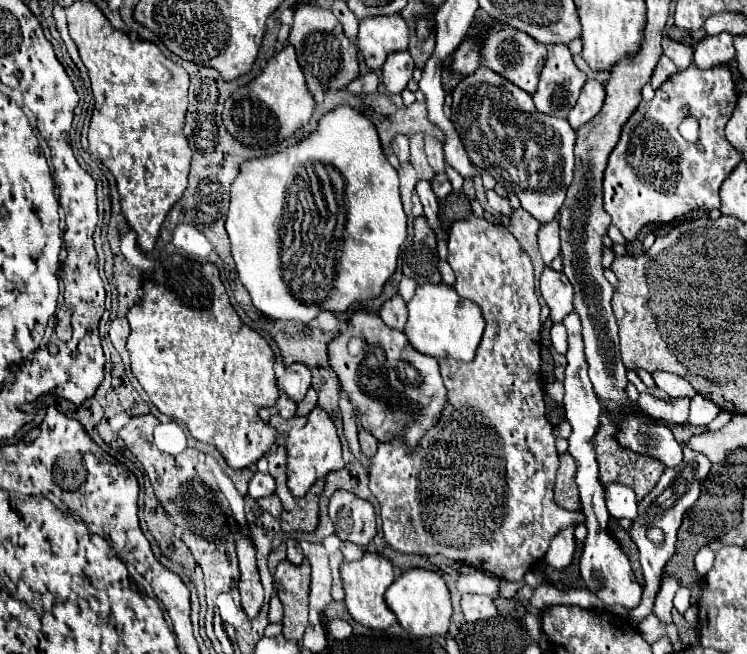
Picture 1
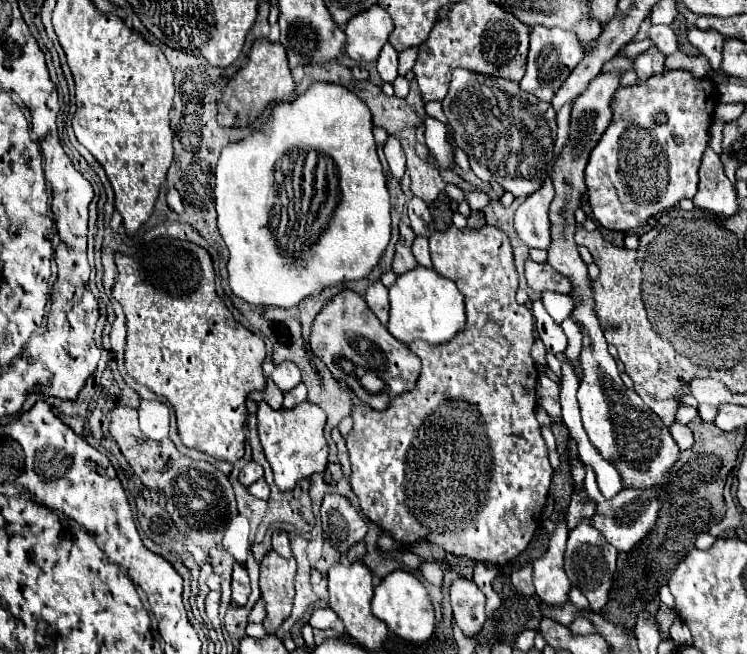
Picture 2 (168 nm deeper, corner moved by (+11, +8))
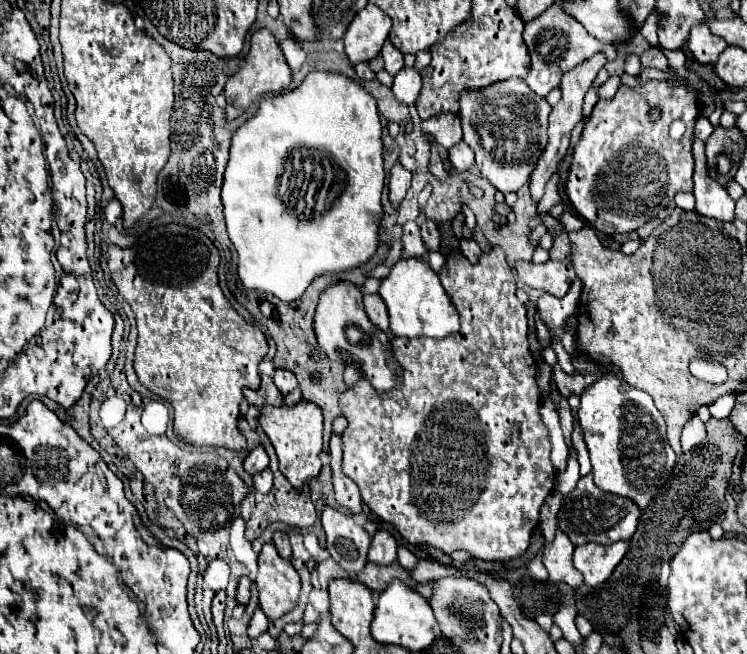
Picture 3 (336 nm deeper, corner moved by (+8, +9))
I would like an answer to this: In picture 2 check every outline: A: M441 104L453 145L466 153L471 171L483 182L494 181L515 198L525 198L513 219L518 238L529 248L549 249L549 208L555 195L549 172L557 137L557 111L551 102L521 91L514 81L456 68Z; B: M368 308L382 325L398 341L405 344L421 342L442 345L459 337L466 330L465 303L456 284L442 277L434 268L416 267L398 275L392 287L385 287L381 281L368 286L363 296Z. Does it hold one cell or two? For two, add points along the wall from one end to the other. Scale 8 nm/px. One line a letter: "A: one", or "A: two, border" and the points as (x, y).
A: two, border (548, 175), (543, 181), (543, 185), (525, 198)
B: two, border (389, 288), (389, 310), (385, 325)

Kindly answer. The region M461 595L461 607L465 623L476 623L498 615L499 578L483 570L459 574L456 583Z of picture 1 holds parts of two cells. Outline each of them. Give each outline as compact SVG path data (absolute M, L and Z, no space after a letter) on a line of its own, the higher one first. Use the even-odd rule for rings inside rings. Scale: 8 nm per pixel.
M472 570L465 574L459 574L456 583L457 593L488 595L493 600L499 599L499 578L488 574L483 570Z
M462 595L460 605L465 623L476 623L480 620L492 619L498 615L497 601L491 599L488 595Z

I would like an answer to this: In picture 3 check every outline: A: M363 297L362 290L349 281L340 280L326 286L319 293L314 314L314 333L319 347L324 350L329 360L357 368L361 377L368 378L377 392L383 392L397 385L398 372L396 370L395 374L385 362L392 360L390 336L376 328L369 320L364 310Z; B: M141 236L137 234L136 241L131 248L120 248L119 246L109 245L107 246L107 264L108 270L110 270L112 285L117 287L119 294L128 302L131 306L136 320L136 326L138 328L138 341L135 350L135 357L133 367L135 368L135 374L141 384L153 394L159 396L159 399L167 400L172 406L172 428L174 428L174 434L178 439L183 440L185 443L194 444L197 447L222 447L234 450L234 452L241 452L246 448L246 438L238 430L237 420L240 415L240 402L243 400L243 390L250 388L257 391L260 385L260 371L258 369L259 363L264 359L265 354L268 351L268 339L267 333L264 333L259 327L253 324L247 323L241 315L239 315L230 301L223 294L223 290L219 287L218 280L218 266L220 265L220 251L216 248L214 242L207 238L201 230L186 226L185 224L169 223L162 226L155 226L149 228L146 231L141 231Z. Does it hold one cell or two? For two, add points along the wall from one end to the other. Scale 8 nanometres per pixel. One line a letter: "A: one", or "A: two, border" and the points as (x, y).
A: one
B: one

